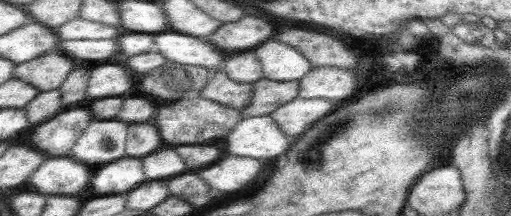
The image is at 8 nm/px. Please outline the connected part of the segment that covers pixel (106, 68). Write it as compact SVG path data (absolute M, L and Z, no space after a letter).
M113 63L99 64L93 68L87 80L85 95L89 98L107 98L107 96L121 96L129 94L135 80L122 65Z

